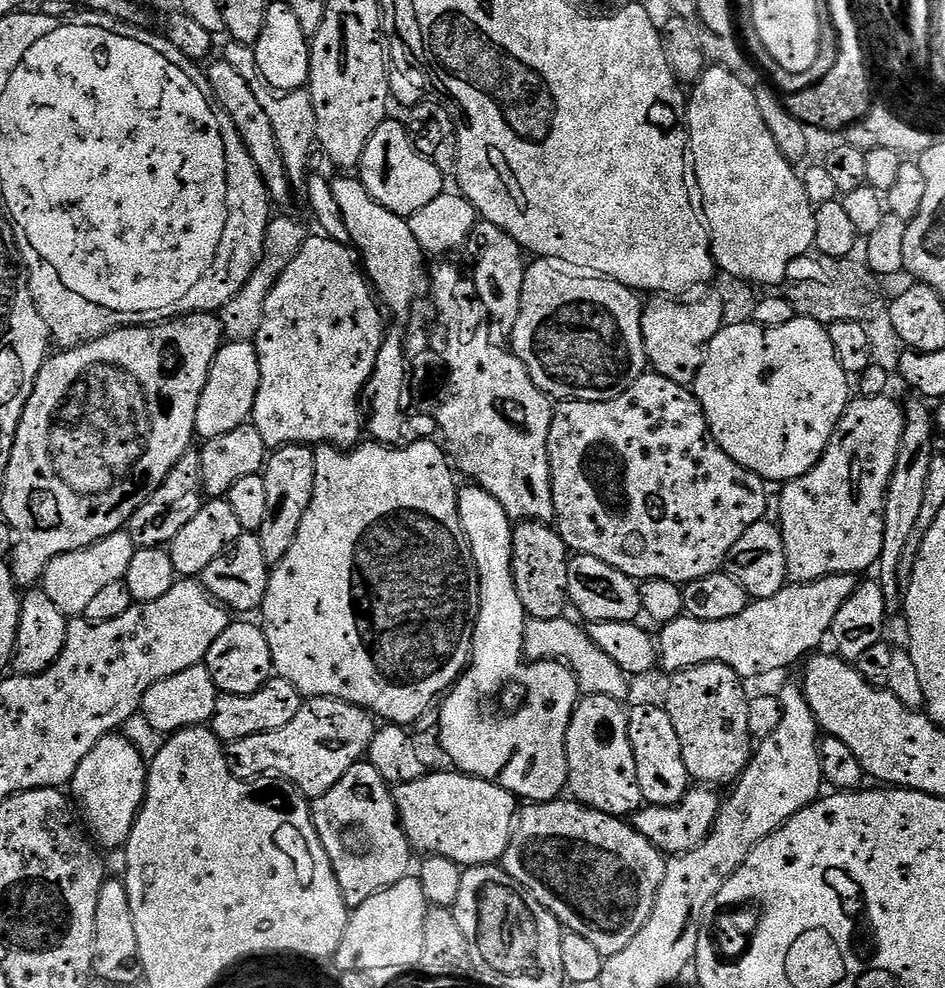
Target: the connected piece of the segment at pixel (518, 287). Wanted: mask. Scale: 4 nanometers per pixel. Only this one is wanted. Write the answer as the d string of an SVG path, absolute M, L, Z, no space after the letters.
M487 222L477 223L474 229L474 240L484 244L484 249L481 250L480 257L476 260L476 273L471 273L470 276L476 284L477 297L489 317L495 322L497 320L504 330L510 330L516 325L516 319L520 313L526 253L517 240L510 238L510 234L506 234L498 226Z

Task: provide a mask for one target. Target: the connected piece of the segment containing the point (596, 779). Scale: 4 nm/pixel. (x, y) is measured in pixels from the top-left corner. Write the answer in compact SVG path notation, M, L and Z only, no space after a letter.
M585 695L583 699L577 703L576 709L574 709L572 717L570 718L570 726L566 730L566 766L568 767L567 791L571 793L579 803L584 804L587 808L593 808L594 810L605 812L611 816L628 818L640 811L644 804L644 799L642 798L642 790L638 790L638 770L634 766L634 750L630 746L630 738L628 737L628 712L624 707L625 705L621 703L621 701L615 700L614 698L606 698L605 696Z

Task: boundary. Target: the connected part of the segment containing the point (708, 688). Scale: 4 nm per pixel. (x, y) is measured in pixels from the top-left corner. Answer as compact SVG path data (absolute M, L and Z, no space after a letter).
M699 664L693 668L683 668L681 672L675 673L669 680L672 681L668 684L668 701L666 701L666 707L670 714L670 722L674 722L674 730L678 730L678 742L682 746L682 762L686 762L686 770L689 777L704 786L720 786L716 784L728 783L728 785L731 785L733 782L739 780L745 766L751 760L754 751L754 738L750 734L750 722L748 721L748 701L750 696L749 693L744 693L745 681L733 668L725 664Z

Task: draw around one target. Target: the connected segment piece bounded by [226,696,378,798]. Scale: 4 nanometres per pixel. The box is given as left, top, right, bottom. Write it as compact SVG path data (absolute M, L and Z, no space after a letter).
M313 696L301 703L298 714L294 714L292 721L286 722L286 726L262 734L250 734L250 738L238 738L227 745L228 765L239 780L252 782L255 776L264 776L267 772L273 772L274 775L289 780L294 787L301 788L309 798L315 798L329 792L340 781L342 774L350 770L350 766L365 759L377 727L377 721L372 713L367 712L365 708L359 708L338 698Z

